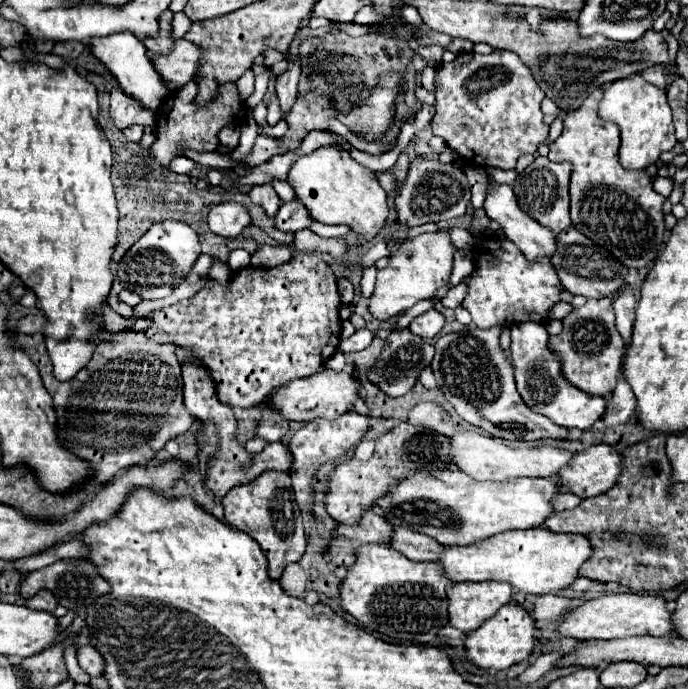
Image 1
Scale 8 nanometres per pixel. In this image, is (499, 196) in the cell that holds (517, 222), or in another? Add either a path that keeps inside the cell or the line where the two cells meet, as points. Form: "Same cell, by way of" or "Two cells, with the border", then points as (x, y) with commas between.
Same cell, by way of (518, 221)

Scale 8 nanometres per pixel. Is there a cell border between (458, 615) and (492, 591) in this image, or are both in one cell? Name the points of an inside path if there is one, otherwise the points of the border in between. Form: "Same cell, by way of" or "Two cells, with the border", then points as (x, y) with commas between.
Same cell, by way of (461, 615)

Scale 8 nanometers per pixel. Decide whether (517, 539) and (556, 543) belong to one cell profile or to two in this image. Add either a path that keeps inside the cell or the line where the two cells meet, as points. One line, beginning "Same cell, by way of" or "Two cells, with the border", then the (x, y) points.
Same cell, by way of (537, 544)

